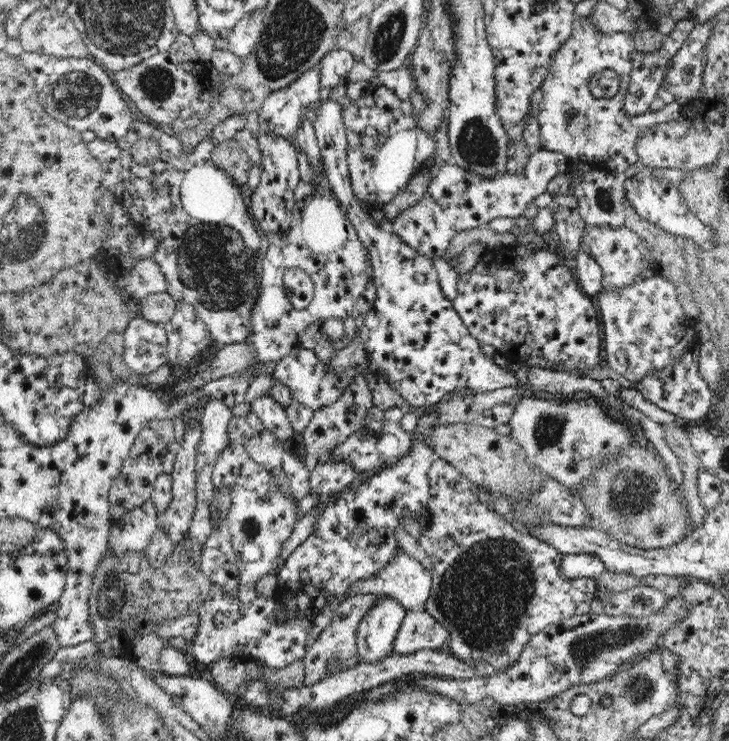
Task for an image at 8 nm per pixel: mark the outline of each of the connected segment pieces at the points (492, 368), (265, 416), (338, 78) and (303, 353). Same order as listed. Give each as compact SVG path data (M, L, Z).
M326 99L320 106L315 107L316 109L316 120L313 122L313 127L315 130L315 135L317 138L318 145L320 146L320 155L323 161L323 168L324 173L326 174L330 189L333 193L337 196L337 199L341 202L341 205L345 207L348 213L348 218L352 221L352 224L355 226L357 235L359 239L362 241L364 248L367 250L367 254L370 256L369 261L371 266L373 267L373 274L372 274L372 282L377 287L377 298L374 301L373 307L371 310L368 311L366 314L366 318L364 319L363 326L361 326L361 337L364 338L365 349L366 352L369 354L369 360L373 360L373 363L379 366L379 368L383 368L386 371L387 378L389 378L389 382L393 382L393 386L395 386L395 390L398 394L402 395L405 403L408 403L409 410L417 410L419 406L424 405L434 405L440 402L444 396L447 396L452 390L458 390L458 388L471 388L475 390L476 393L481 392L490 392L490 390L498 389L505 389L507 388L516 388L520 395L544 395L547 397L552 398L567 398L567 397L580 397L583 394L578 394L577 396L551 396L546 395L545 393L540 393L537 388L534 388L529 382L520 383L516 376L512 373L512 367L506 368L504 366L500 366L495 359L486 358L486 356L482 353L480 349L481 342L476 340L474 336L470 336L470 332L466 330L466 326L462 320L460 320L460 316L456 314L454 308L452 308L453 303L448 300L448 298L444 297L442 292L442 288L440 284L438 284L438 271L436 271L436 267L434 263L432 263L433 259L420 254L417 250L414 250L411 246L408 246L405 242L402 242L402 239L397 235L394 234L392 229L386 225L386 223L380 224L380 222L375 221L366 209L362 207L362 201L358 199L355 195L354 189L352 188L352 183L350 180L350 173L349 173L349 166L348 166L348 140L347 140L347 130L346 125L343 121L343 110L340 107L338 101L334 101L332 99Z
M270 395L254 399L249 406L276 438L288 441L290 436L294 436L294 429L291 427L284 405L276 402Z
M335 49L322 57L322 88L334 88L339 84L348 84L348 76L357 59L350 52Z
M296 346L294 350L278 361L273 378L276 382L280 382L290 389L294 400L315 411L334 404L343 395L345 388L348 388L353 379L351 372L347 374L335 372L329 363L320 362L313 350L300 346Z

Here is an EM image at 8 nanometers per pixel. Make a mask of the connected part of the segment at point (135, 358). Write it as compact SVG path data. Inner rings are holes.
M135 317L131 319L123 337L125 349L119 371L135 371L145 376L167 363L167 332L163 325L144 317Z

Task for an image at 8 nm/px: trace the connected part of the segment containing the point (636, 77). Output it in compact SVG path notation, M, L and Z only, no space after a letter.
M677 19L676 28L670 36L666 37L662 48L658 52L638 53L635 52L632 57L632 74L631 83L629 84L623 109L626 114L633 116L635 119L647 118L650 116L650 104L658 97L658 90L662 88L665 80L667 65L671 58L680 50L682 44L688 39L696 24L692 19Z

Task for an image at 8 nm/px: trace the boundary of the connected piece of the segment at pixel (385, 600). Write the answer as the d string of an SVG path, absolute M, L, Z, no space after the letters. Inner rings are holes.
M378 595L357 629L356 652L361 660L374 662L390 655L407 612L392 596Z

